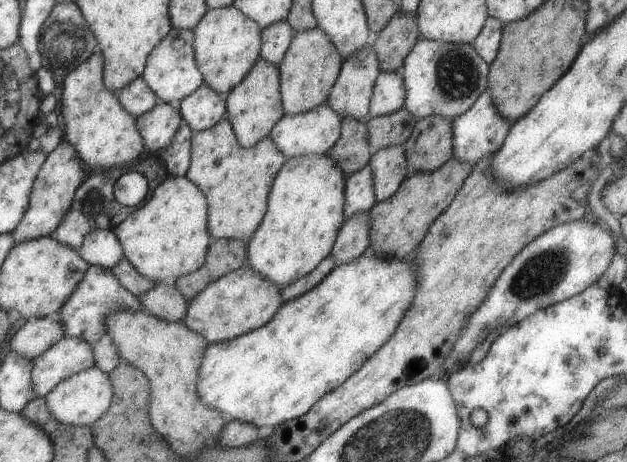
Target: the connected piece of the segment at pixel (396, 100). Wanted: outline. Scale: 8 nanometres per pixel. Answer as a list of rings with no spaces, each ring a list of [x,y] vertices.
[[[380,71],[373,88],[368,117],[387,115],[405,106],[406,89],[401,71]]]

